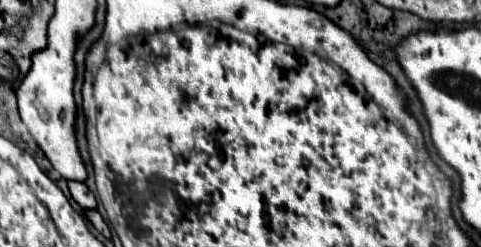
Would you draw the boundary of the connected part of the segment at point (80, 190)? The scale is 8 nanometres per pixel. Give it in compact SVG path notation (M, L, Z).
M67 182L69 186L69 192L73 196L73 200L81 206L81 208L95 208L97 206L97 200L95 196L87 190L87 186L83 182Z

